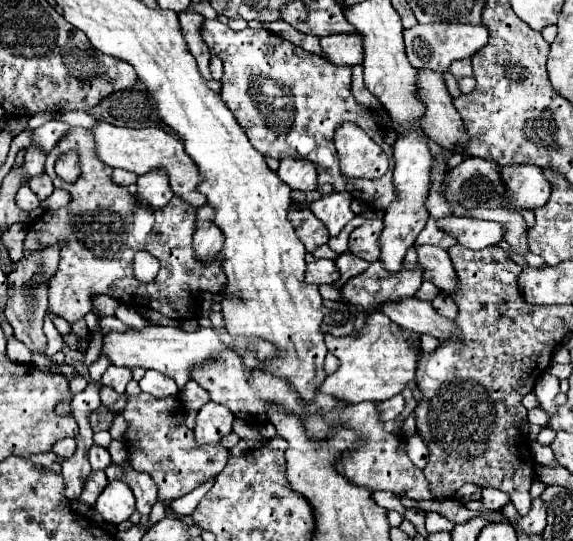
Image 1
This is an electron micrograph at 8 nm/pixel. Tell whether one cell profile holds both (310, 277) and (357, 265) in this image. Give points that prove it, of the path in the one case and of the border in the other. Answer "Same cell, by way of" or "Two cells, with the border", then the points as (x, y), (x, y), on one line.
Two cells, with the border (333, 285), (340, 278), (340, 272), (338, 271), (335, 261)

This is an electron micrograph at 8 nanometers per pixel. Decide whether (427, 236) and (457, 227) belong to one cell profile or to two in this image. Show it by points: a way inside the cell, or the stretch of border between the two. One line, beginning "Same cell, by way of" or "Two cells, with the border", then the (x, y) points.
Two cells, with the border (437, 220), (437, 228), (440, 228), (442, 231), (448, 232), (451, 236), (453, 236), (453, 238), (455, 238), (455, 240), (457, 240), (457, 244)

